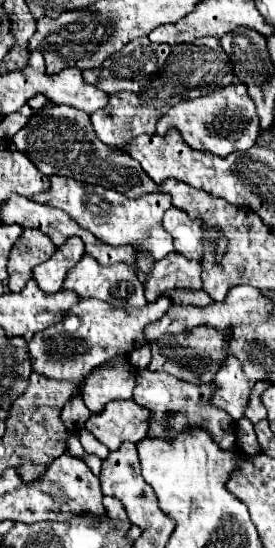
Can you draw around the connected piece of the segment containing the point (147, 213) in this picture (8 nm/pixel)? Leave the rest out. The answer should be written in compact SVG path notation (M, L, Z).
M53 175L51 187L43 193L31 197L37 203L55 207L65 211L71 219L75 219L81 227L91 231L97 239L107 245L141 245L147 249L155 259L163 259L169 251L175 251L173 237L163 229L163 213L171 207L171 195L165 193L149 193L137 199L123 197L113 189L103 189L101 185L79 183L69 177Z

